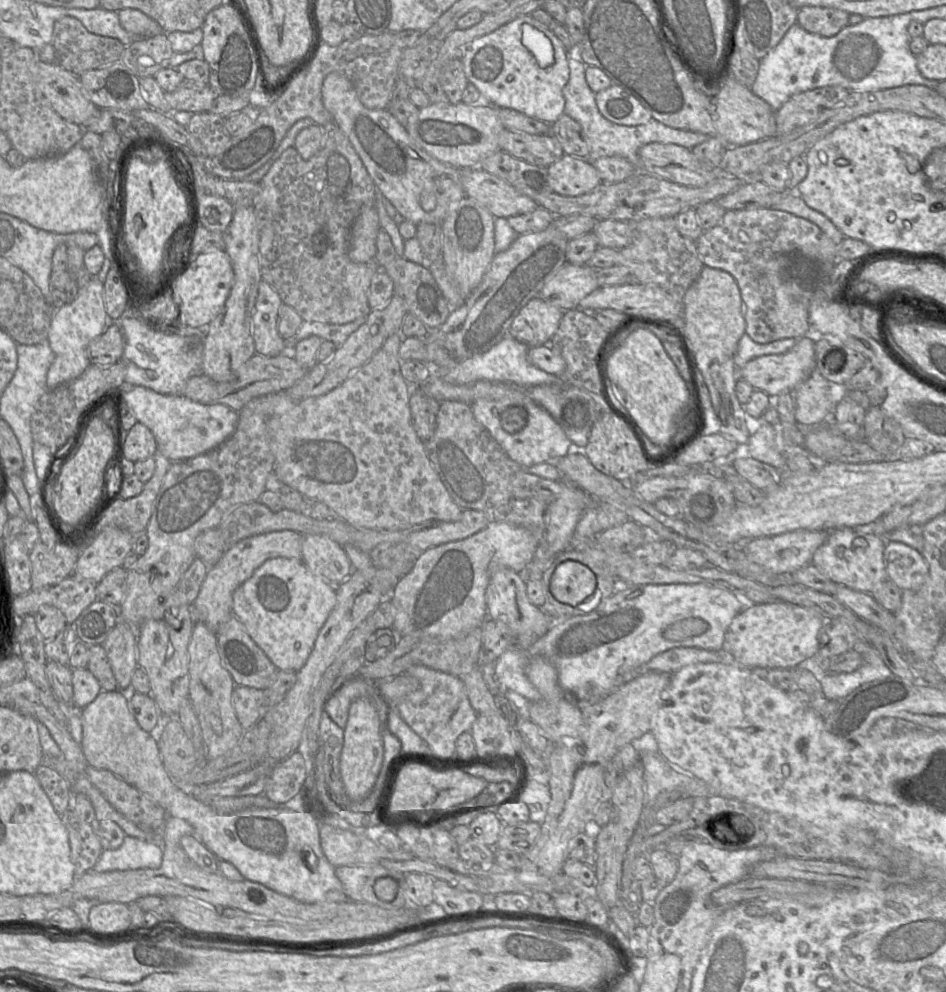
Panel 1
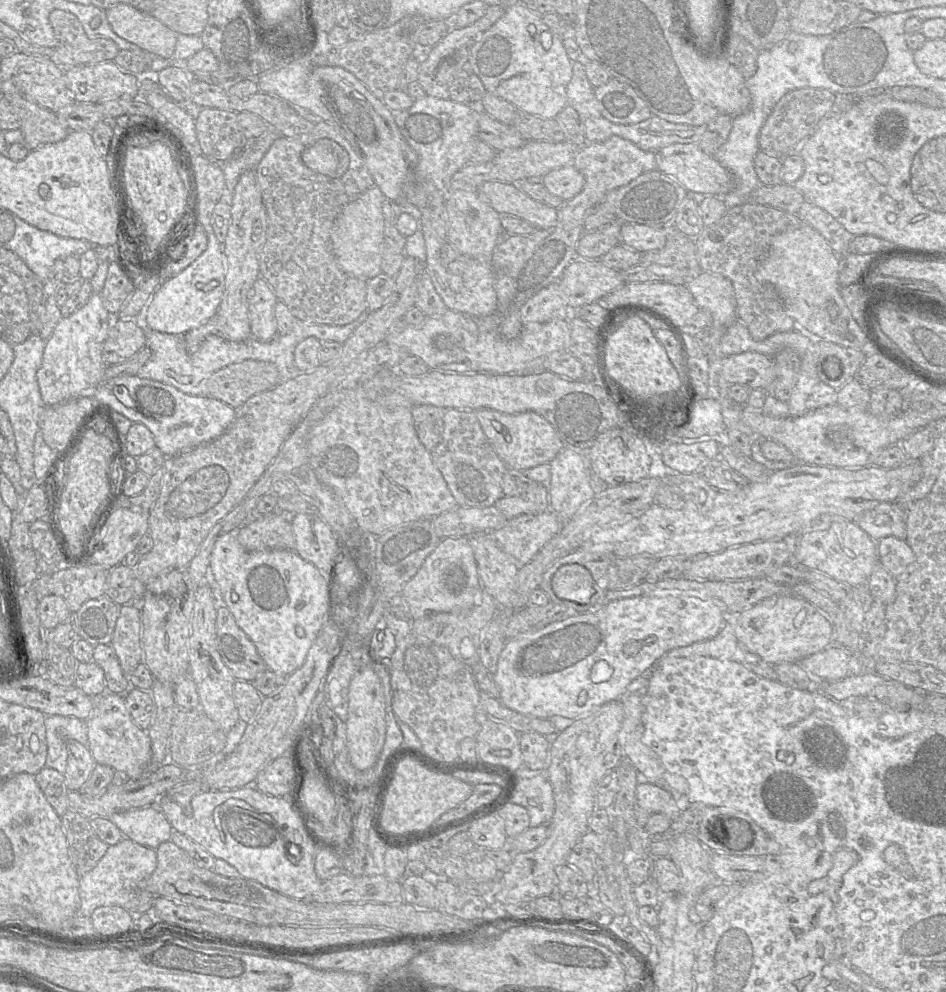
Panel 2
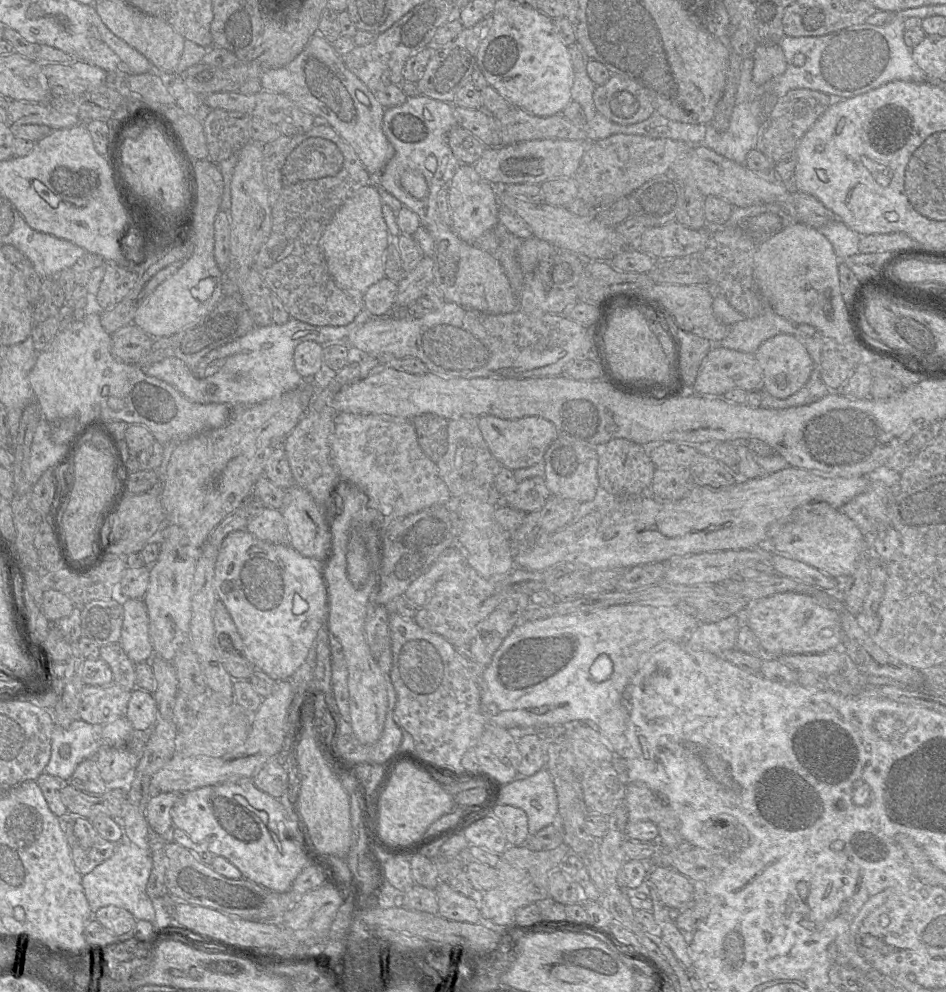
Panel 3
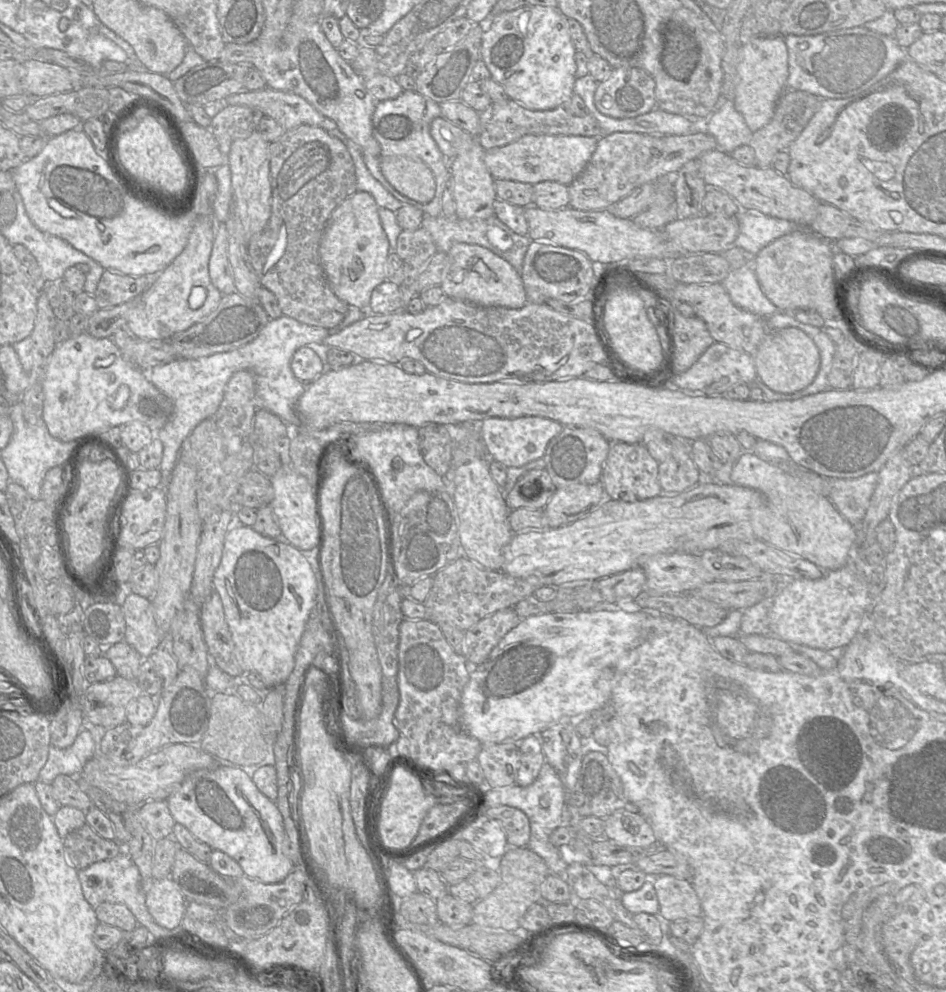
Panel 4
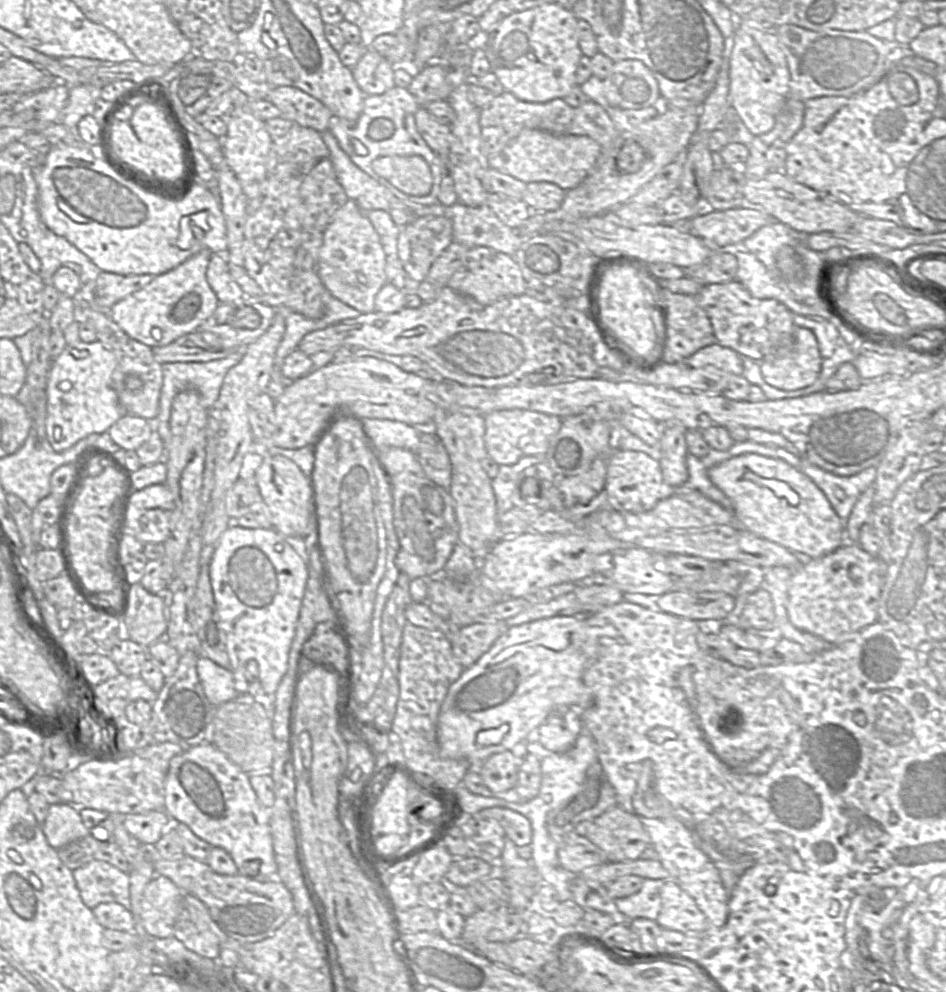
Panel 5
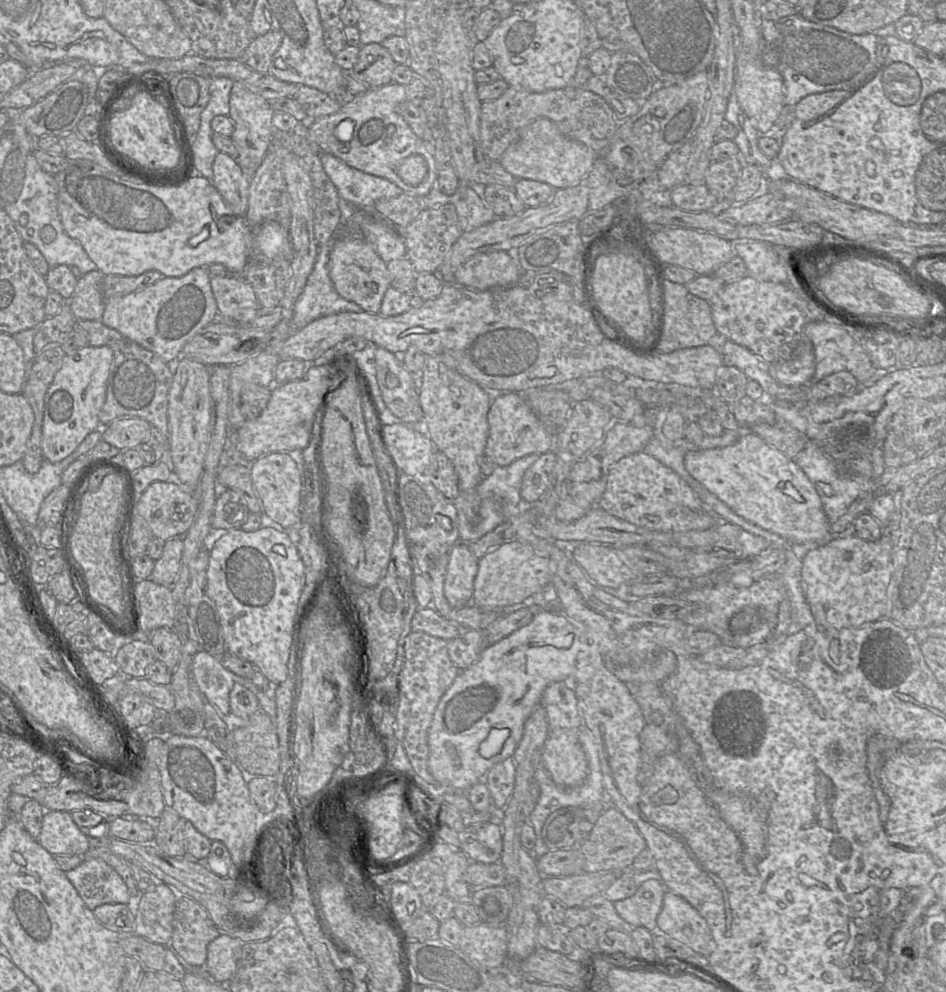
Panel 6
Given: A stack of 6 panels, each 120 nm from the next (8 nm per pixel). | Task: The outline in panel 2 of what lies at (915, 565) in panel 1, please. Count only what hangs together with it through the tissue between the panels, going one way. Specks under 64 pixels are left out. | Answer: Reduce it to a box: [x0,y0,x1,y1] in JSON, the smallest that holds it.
[877,536,914,576]

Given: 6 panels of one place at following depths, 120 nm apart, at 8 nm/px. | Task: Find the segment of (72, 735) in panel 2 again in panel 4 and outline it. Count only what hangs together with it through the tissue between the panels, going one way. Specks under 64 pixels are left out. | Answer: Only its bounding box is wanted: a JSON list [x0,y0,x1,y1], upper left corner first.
[37,727,97,784]

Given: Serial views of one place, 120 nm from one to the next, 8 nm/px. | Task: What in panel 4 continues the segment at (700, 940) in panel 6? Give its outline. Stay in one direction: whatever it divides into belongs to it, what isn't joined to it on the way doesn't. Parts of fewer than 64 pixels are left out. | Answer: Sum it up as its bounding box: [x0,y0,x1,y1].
[651,875,702,923]

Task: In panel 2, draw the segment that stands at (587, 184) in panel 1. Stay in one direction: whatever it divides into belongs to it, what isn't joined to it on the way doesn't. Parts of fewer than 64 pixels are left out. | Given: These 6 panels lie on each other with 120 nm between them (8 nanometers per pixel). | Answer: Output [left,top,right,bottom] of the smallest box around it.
[541,164,585,201]

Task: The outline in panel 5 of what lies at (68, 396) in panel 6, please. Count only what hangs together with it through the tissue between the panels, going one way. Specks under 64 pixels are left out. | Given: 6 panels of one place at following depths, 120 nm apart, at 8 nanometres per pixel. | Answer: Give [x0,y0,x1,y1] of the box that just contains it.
[46,341,127,452]

